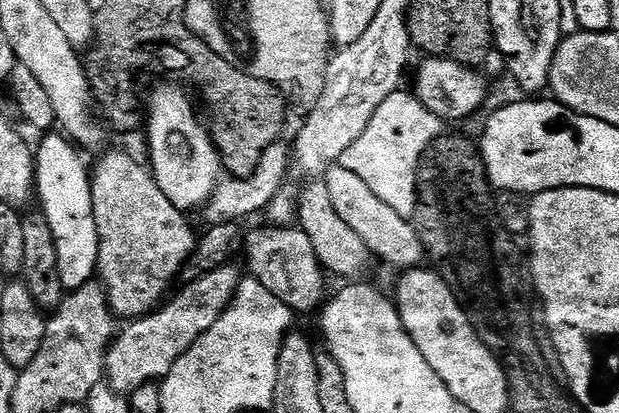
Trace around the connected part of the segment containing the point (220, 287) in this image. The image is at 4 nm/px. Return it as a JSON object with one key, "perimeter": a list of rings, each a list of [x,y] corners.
{"perimeter":[[[230,263],[202,277],[190,280],[189,286],[177,298],[166,300],[146,317],[136,318],[125,330],[116,334],[105,355],[105,377],[108,388],[122,395],[130,395],[149,382],[160,382],[175,367],[182,355],[215,323],[225,308],[233,302],[243,273]]]}

